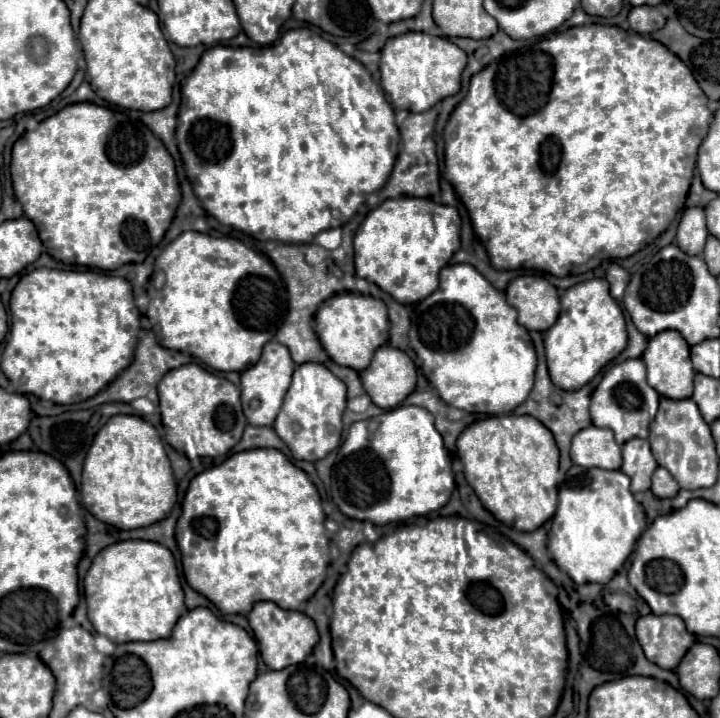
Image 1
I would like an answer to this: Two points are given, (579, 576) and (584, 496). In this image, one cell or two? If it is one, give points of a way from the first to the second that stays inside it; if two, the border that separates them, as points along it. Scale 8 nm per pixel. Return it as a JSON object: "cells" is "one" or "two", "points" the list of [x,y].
{"cells":"one","points":[[590,523]]}

